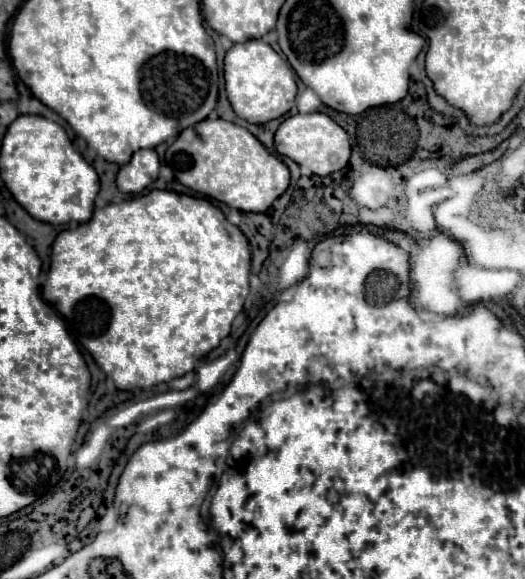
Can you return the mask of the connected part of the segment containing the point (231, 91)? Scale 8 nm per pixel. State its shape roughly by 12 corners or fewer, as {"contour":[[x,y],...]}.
{"contour":[[263,40],[231,46],[235,114],[265,124],[297,94],[291,64]]}

